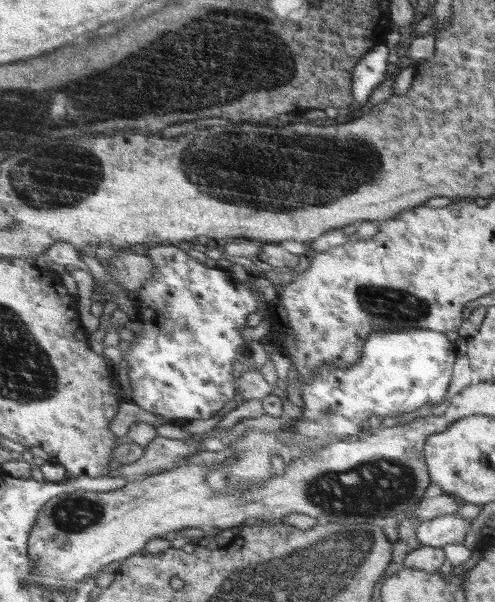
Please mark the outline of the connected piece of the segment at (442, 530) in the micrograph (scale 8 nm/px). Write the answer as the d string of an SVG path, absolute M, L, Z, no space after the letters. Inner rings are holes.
M446 514L422 521L416 529L421 546L440 548L446 544L462 544L470 529L472 518L462 518L458 514Z

